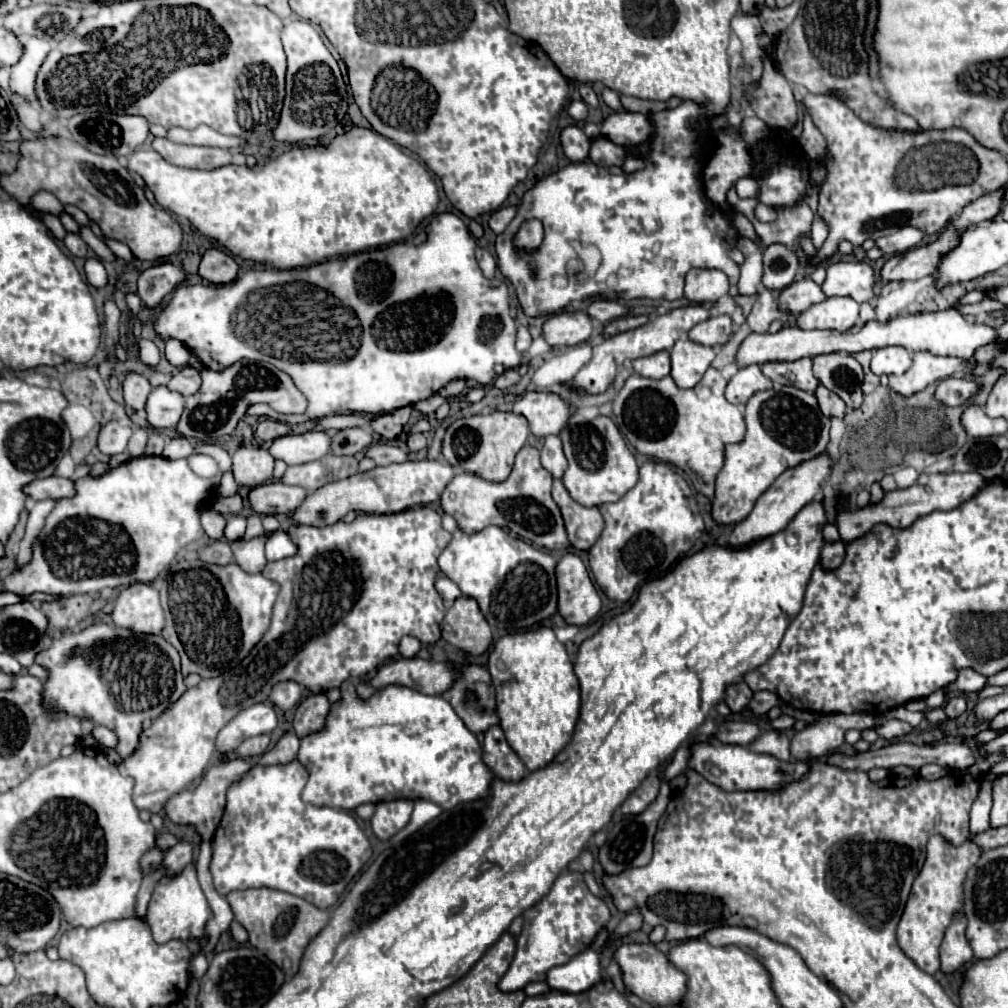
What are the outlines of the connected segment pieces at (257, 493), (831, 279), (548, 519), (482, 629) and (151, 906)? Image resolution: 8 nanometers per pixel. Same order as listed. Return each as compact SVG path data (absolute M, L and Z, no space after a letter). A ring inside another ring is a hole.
M272 481L252 487L248 493L248 503L260 515L276 515L276 513L292 513L302 503L304 497L306 491L302 487Z
M840 261L828 267L826 281L822 283L822 293L826 297L846 295L856 303L866 303L876 297L874 293L874 271L862 261Z
M526 445L516 455L514 469L510 477L502 483L490 483L472 473L456 475L442 493L442 509L452 515L458 527L464 533L478 533L488 525L498 525L508 529L512 535L534 543L536 547L544 547L550 551L562 551L570 547L564 521L558 505L550 497L552 477L540 465L538 449Z
M468 597L454 601L440 629L448 643L470 655L482 655L492 643L490 627L478 609L478 603Z
M188 863L178 875L162 875L160 881L154 885L152 899L148 903L148 911L144 921L148 923L152 937L156 943L168 943L172 939L178 941L200 941L206 937L206 923L212 919L212 909L206 903L206 897L200 889L196 877L196 865Z

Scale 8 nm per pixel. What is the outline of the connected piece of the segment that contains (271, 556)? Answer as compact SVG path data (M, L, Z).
M282 529L274 531L268 541L266 541L266 559L268 561L278 561L278 559L284 559L284 557L292 557L296 555L298 547L292 543L290 535Z

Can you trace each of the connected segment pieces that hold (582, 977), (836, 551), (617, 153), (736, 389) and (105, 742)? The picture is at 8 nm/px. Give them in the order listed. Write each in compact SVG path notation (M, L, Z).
M590 947L576 957L572 957L566 965L558 965L550 969L546 983L554 991L562 993L582 993L594 987L600 981L600 961L598 953Z
M832 541L832 543L824 543L822 547L822 565L826 569L834 569L842 563L844 557L844 543L842 541Z
M606 137L592 139L592 145L590 145L590 161L594 161L596 165L602 165L602 167L618 165L620 167L624 159L626 159L626 149L622 149L620 145L614 145Z
M748 365L742 367L730 381L726 387L726 399L732 405L744 405L752 393L756 391L766 391L772 387L772 381L768 377L764 377L764 373L760 371L758 365Z
M94 727L94 737L100 743L100 747L116 747L118 745L118 735L110 731L108 727Z

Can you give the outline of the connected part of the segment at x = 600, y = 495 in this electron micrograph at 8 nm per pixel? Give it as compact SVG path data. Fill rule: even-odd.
M570 413L568 423L558 433L562 441L564 455L568 459L568 469L562 477L564 487L570 497L586 507L598 507L602 503L618 501L626 491L630 491L638 481L638 465L634 455L624 443L618 427L610 417L598 415L594 419L586 419L580 413Z

